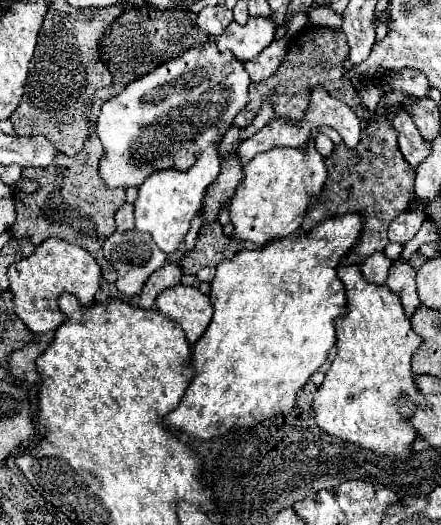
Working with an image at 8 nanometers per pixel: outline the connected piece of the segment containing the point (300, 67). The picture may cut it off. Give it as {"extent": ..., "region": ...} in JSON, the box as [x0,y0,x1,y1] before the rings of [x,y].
{"extent":[233,27,361,129],"region":[[[307,27],[305,31],[301,31],[297,35],[297,41],[289,43],[287,49],[289,49],[289,53],[285,55],[283,63],[279,65],[279,69],[275,71],[273,77],[269,77],[267,81],[259,81],[259,83],[249,85],[249,103],[235,117],[233,127],[245,129],[247,125],[251,125],[251,121],[259,113],[263,101],[271,103],[275,115],[281,115],[283,119],[289,119],[289,121],[303,121],[305,109],[309,105],[309,95],[315,85],[321,85],[331,97],[345,101],[351,109],[361,107],[359,93],[355,91],[353,85],[349,85],[349,79],[345,77],[347,71],[343,67],[343,61],[349,57],[349,45],[347,45],[345,33],[341,29]]]}

